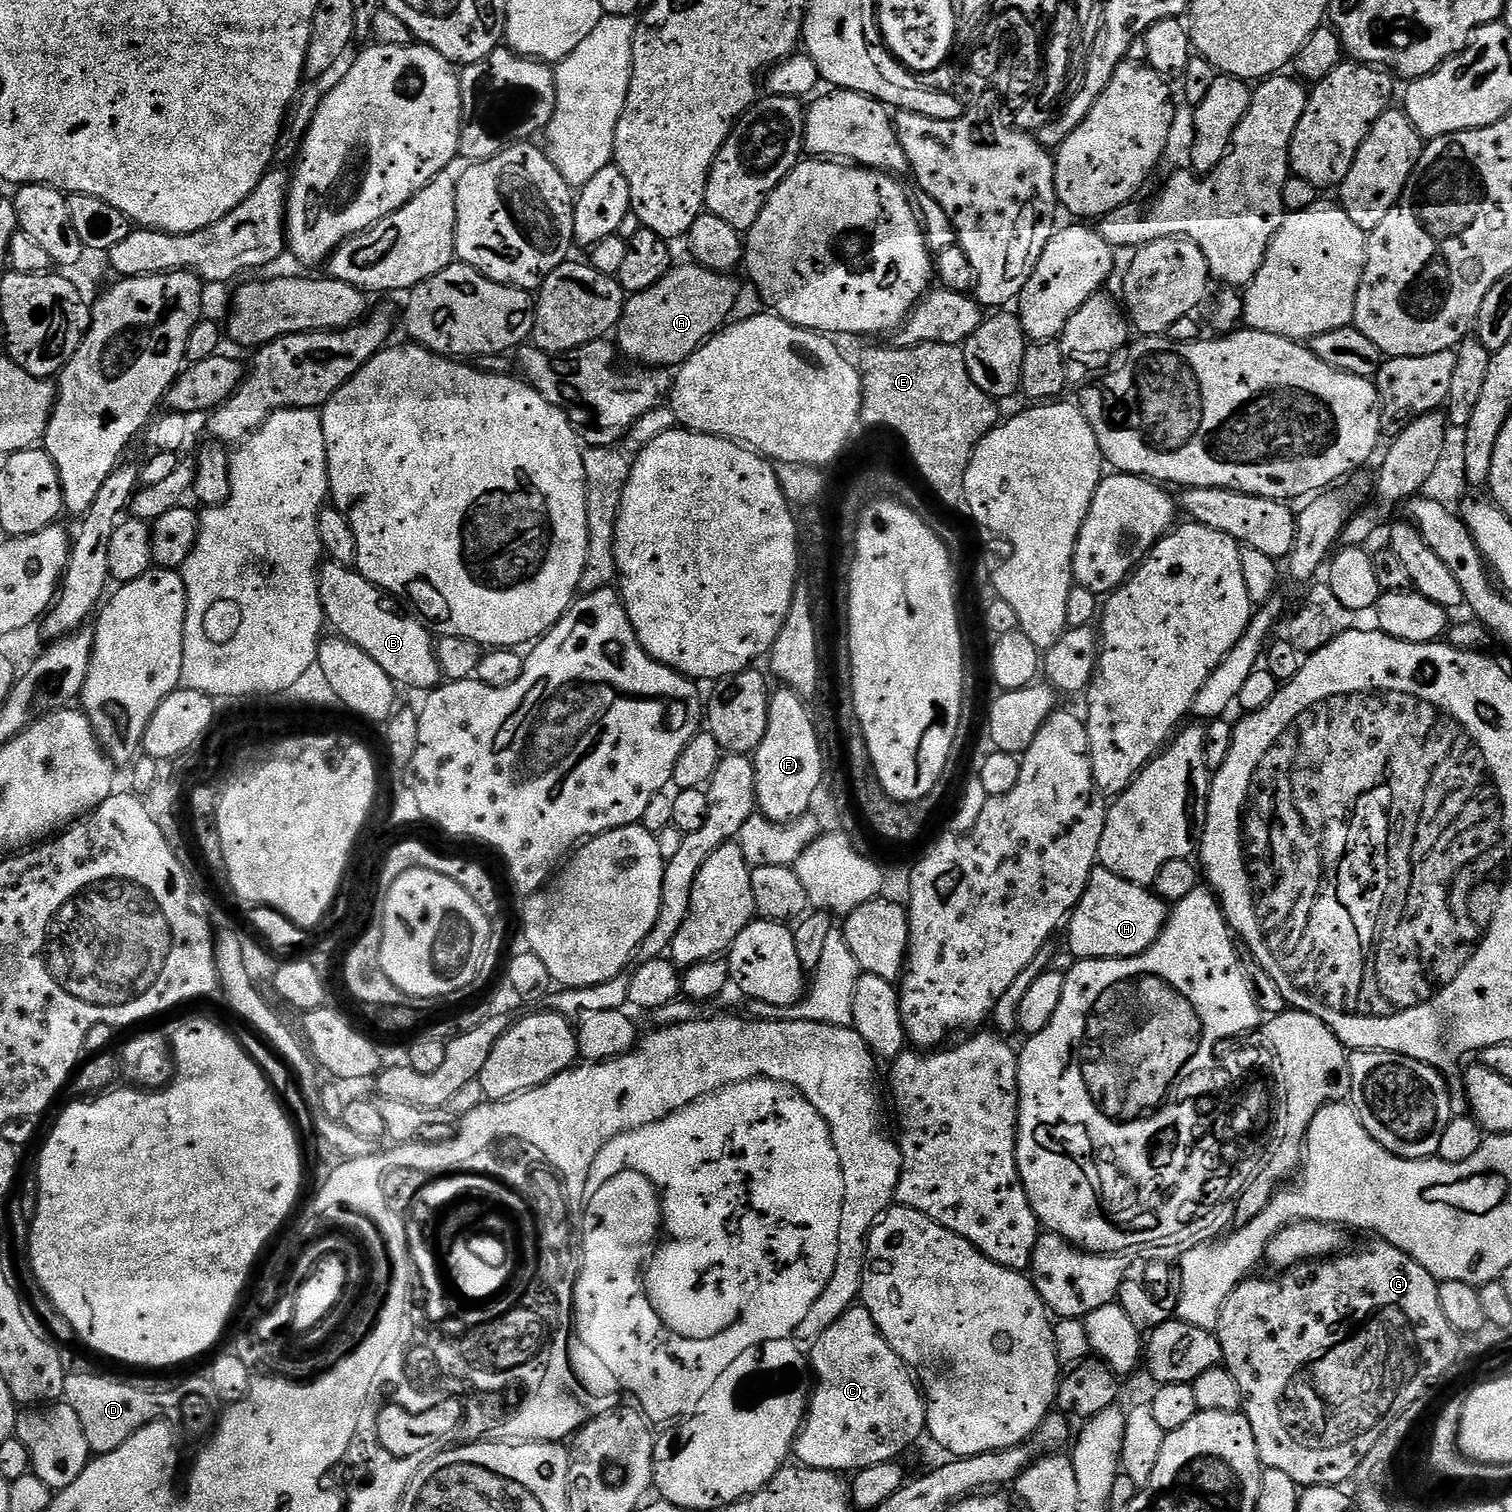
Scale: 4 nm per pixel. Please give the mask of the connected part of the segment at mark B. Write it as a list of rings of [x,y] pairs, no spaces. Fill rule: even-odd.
[[[335,562],[325,563],[320,570],[320,597],[327,623],[331,627],[333,624],[343,639],[366,650],[366,654],[370,654],[370,658],[374,658],[374,662],[378,662],[378,666],[382,666],[382,670],[386,670],[386,674],[391,680],[395,680],[397,685],[404,687],[405,684],[408,688],[431,690],[441,683],[442,675],[436,657],[433,633],[415,615],[400,616],[399,610],[396,609],[397,601],[383,588],[371,584],[355,567]]]

